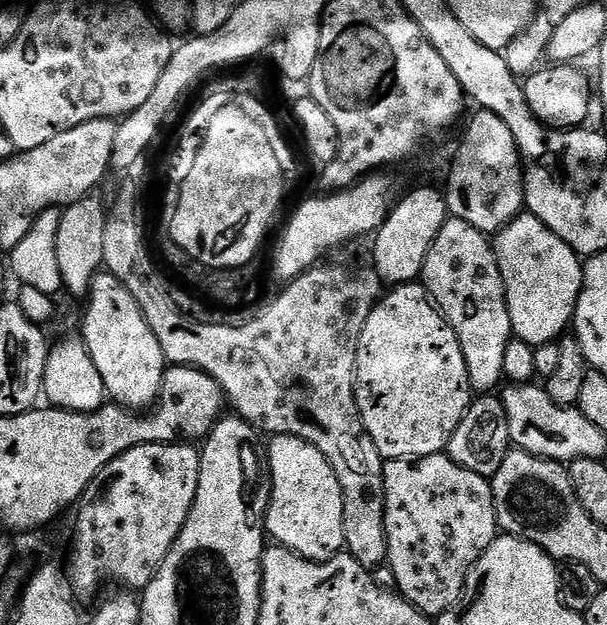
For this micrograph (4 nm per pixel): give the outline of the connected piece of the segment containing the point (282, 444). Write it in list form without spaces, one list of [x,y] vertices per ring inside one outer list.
[[[275,434],[270,442],[270,503],[264,509],[264,529],[277,545],[294,554],[307,558],[309,562],[326,562],[343,553],[344,540],[344,496],[332,464],[312,444],[291,434]]]

